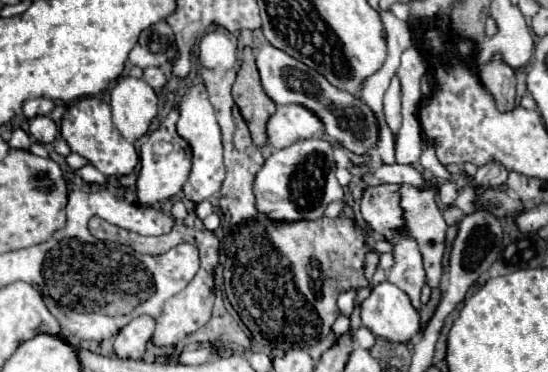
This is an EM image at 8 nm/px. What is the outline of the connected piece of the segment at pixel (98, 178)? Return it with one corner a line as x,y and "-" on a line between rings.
87,165
87,167
79,169
77,175
81,175
87,183
99,183
99,185
105,185
105,181
107,181
107,177
105,177
103,173
99,173
93,165

